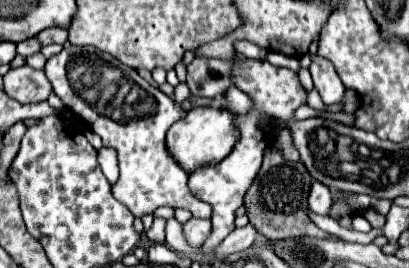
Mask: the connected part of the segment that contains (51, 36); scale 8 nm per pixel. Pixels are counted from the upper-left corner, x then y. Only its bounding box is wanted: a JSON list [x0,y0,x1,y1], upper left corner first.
[37,26,69,46]

